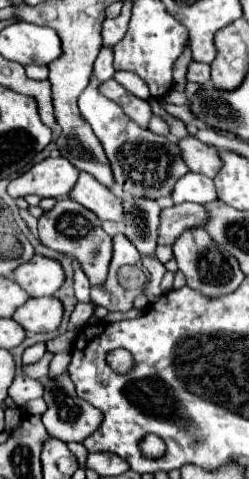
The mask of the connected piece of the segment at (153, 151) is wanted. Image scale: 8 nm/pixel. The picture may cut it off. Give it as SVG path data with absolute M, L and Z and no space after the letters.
M102 47L100 55L94 63L90 85L80 95L80 101L78 101L80 113L90 123L92 131L96 133L100 143L104 145L104 151L106 151L110 163L112 163L114 181L124 193L128 193L132 197L148 197L148 199L166 197L166 195L172 193L172 185L180 177L180 167L186 167L186 165L182 163L180 155L176 153L176 143L174 141L170 141L168 137L154 135L148 129L138 127L134 121L130 121L124 115L124 111L114 101L106 99L98 91L98 87L106 79L112 79L114 73L113 50Z

